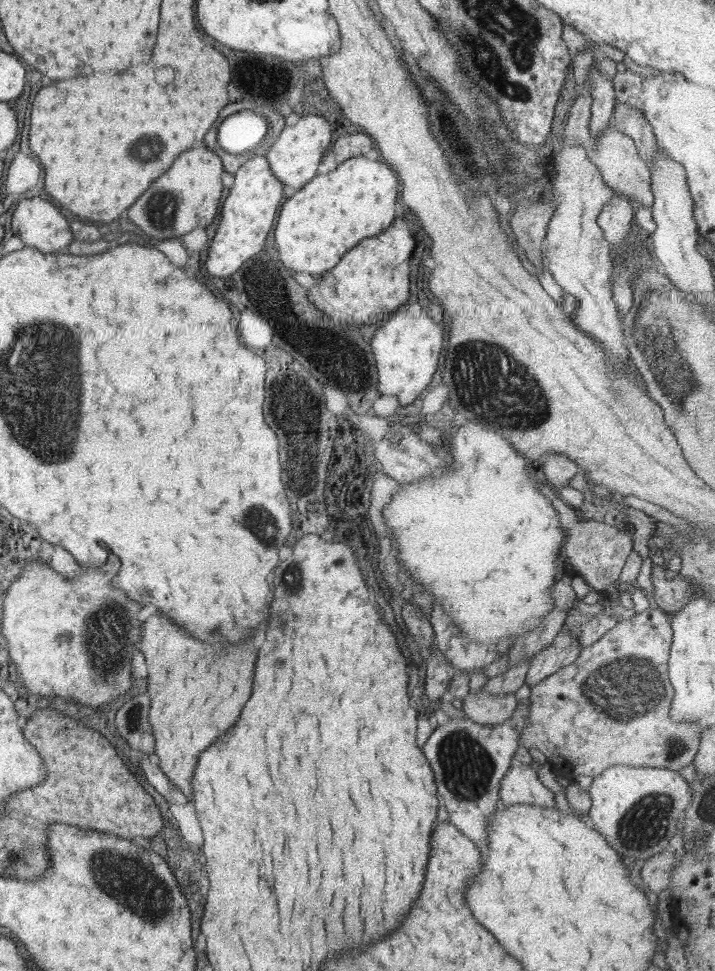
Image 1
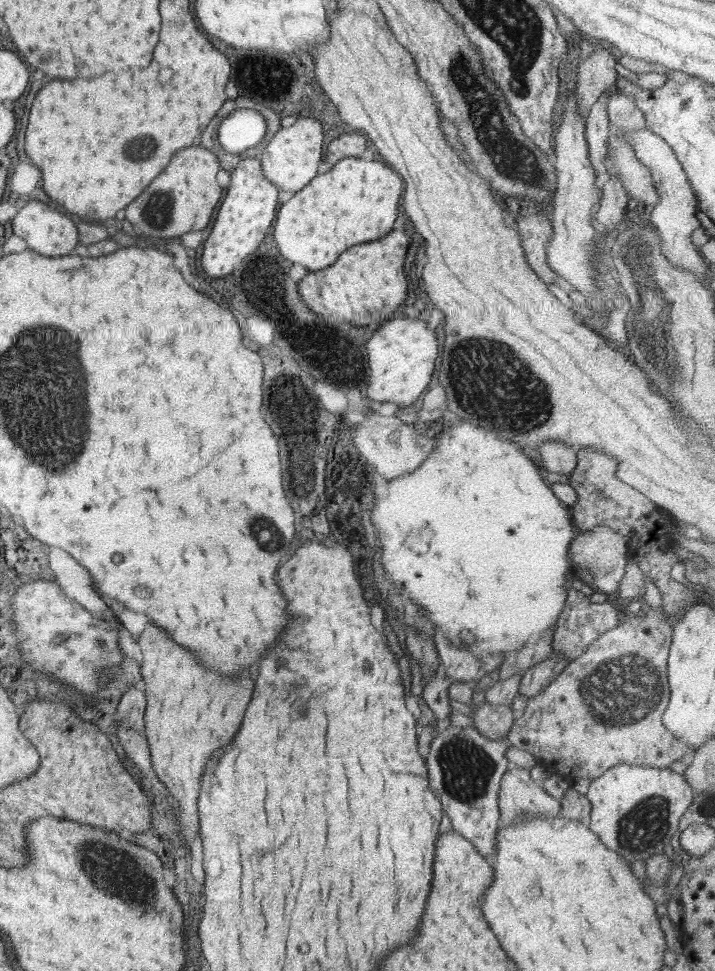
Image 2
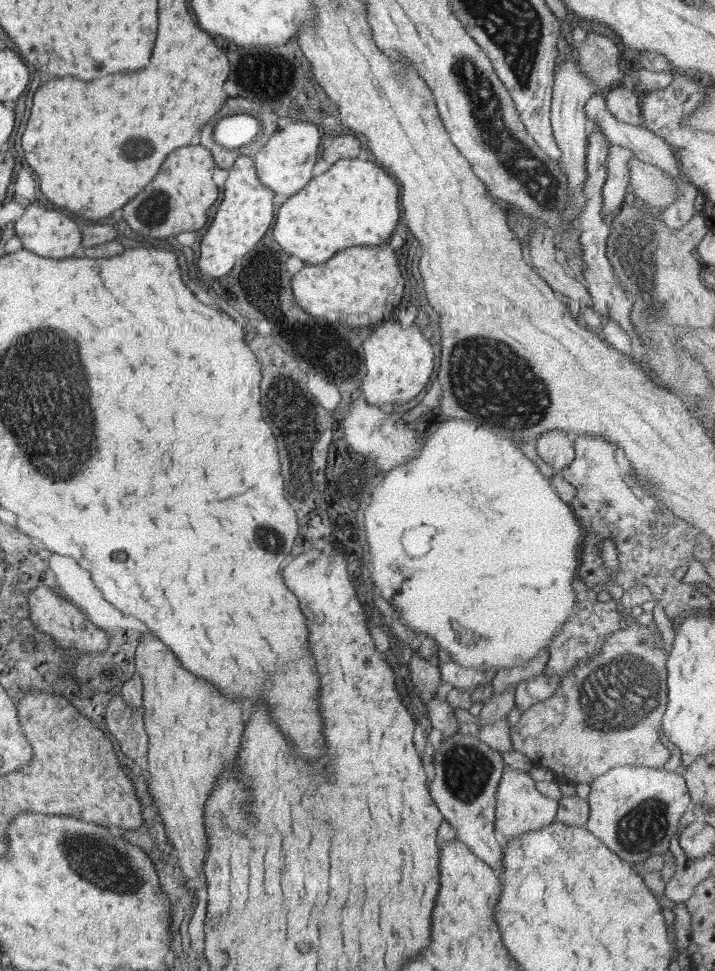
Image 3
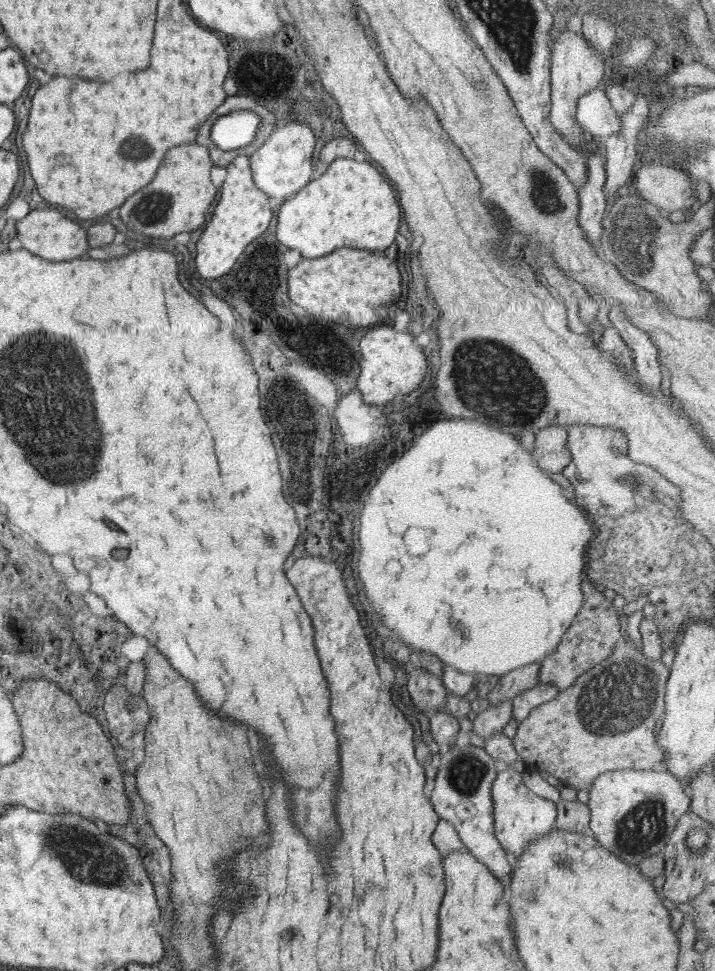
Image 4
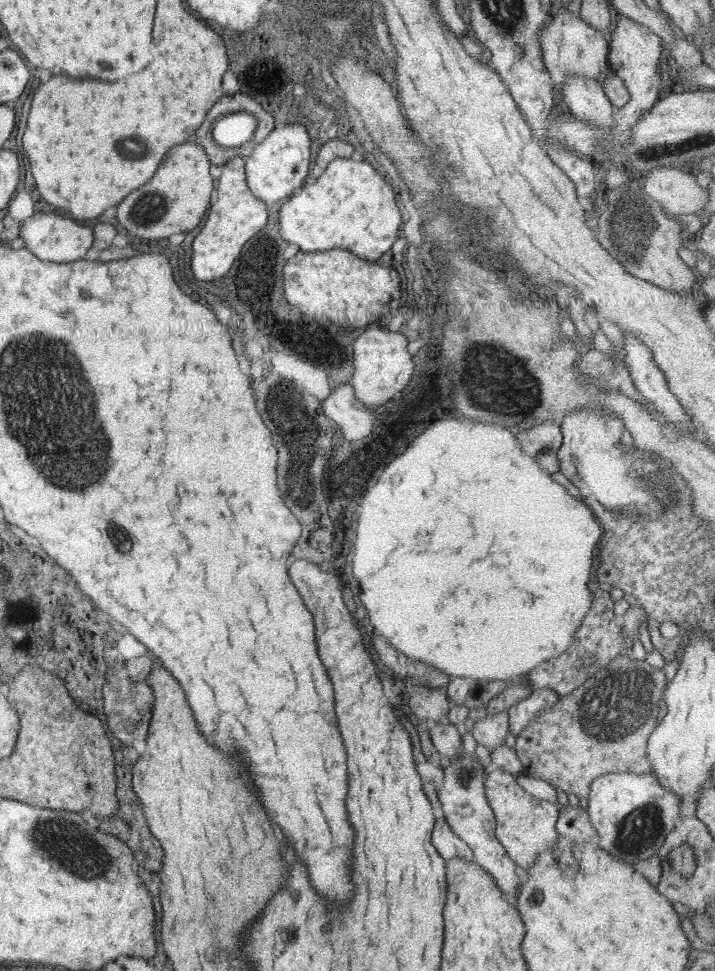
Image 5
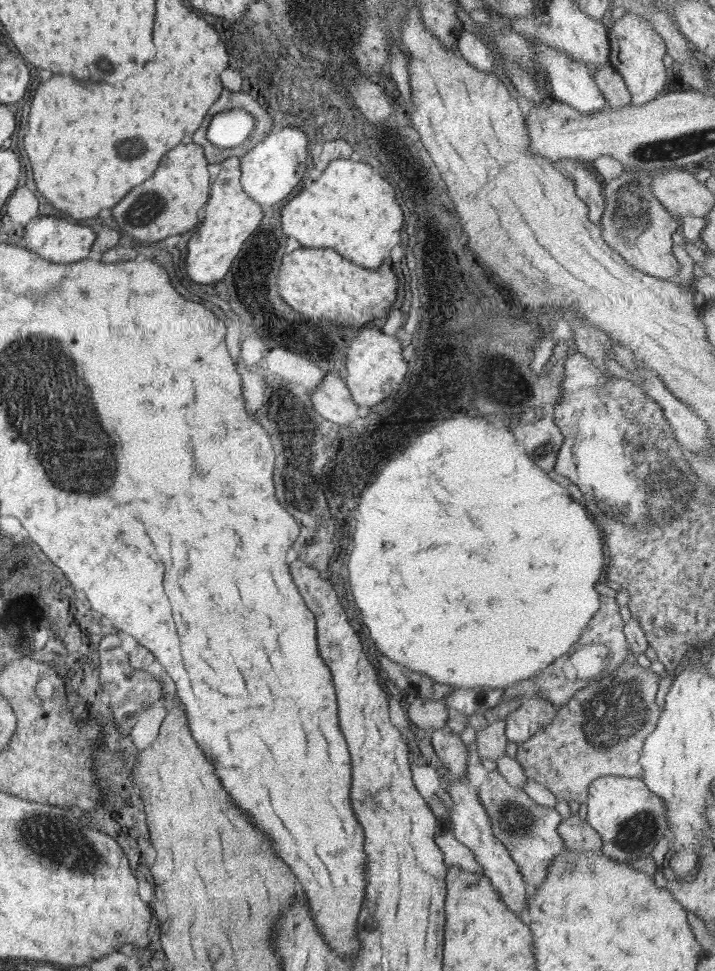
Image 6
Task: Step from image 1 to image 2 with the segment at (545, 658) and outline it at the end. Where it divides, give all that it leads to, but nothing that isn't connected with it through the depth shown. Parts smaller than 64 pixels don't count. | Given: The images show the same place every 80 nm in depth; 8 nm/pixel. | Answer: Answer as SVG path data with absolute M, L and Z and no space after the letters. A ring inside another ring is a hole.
M551 650L545 660L521 672L517 693L523 694L527 699L535 696L567 663L563 657L558 657L556 652Z

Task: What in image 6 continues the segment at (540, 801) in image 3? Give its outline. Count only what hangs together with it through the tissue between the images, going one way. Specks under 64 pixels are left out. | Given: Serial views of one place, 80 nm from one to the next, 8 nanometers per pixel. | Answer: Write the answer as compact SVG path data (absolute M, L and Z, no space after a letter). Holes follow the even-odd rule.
M496 769L489 771L485 775L480 786L476 788L476 791L479 802L486 810L487 816L490 818L490 823L492 823L493 836L507 849L508 855L513 860L513 863L518 866L525 884L528 886L538 885L545 878L546 868L557 858L557 855L563 854L562 850L565 845L562 838L556 832L557 825L562 817L553 807L537 804L523 792L523 789L518 789L507 784L507 781Z

